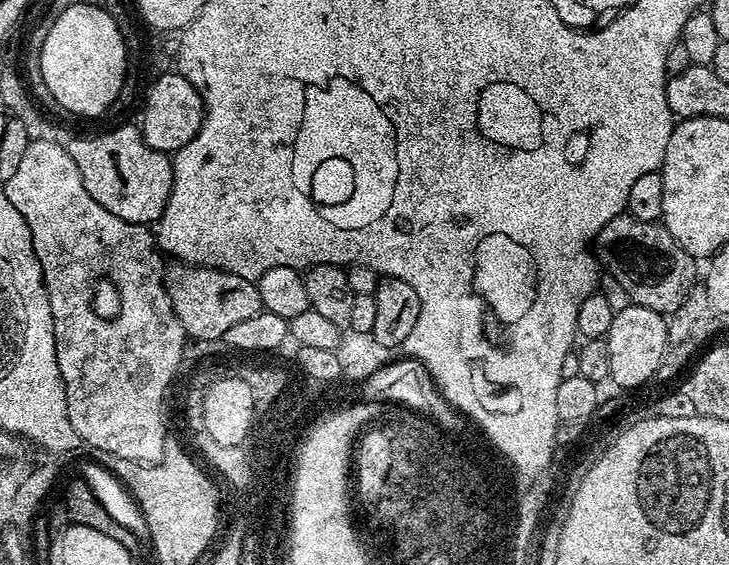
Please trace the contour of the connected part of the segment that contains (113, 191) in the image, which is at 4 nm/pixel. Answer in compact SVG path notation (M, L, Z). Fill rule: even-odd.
M124 124L97 136L80 136L67 141L66 147L94 202L126 222L152 226L159 221L172 190L172 161L169 153L154 150L145 142L139 127Z

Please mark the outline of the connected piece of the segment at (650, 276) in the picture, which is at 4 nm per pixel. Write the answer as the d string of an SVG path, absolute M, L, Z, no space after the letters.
M627 214L614 217L596 236L594 241L594 252L598 257L598 264L607 275L618 278L619 284L630 294L633 304L649 308L661 314L671 314L682 306L682 302L688 296L688 291L697 283L696 264L697 261L670 234L670 230L664 228L660 222L642 222L638 218Z

